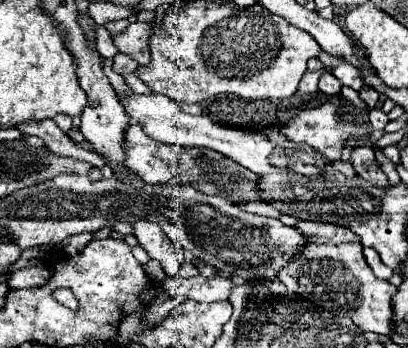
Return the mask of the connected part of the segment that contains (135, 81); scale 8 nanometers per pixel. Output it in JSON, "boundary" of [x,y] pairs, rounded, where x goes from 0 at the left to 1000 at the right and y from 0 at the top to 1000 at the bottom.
{"boundary":[[[309,213],[304,230],[309,230],[309,241],[319,247],[319,259],[324,259],[328,270],[363,270],[363,264],[368,264],[368,253],[363,253],[338,218],[328,218],[328,213]]]}

